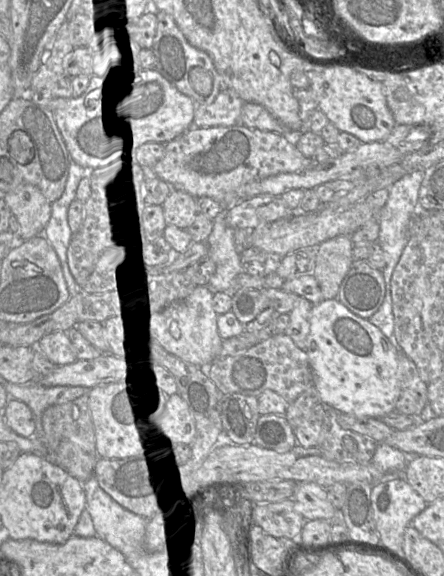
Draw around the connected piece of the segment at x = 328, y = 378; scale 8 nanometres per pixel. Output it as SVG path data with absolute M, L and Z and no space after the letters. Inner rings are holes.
M336 298L321 300L313 305L309 323L306 353L312 371L312 383L318 392L320 402L338 413L356 417L380 419L394 411L400 397L400 350L394 340L389 340L368 319L355 315Z

